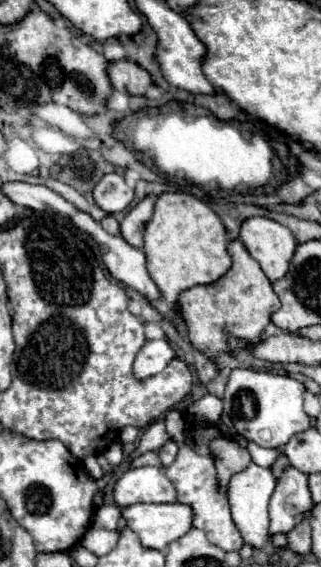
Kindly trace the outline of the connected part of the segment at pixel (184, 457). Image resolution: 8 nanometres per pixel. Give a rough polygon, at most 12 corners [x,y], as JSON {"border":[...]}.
{"border":[[186,443],[166,469],[194,527],[224,551],[244,541],[216,467]]}

